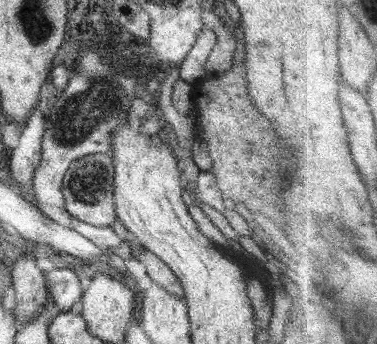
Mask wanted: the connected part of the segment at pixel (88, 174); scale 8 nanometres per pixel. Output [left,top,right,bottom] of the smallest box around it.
[62,153,118,228]

